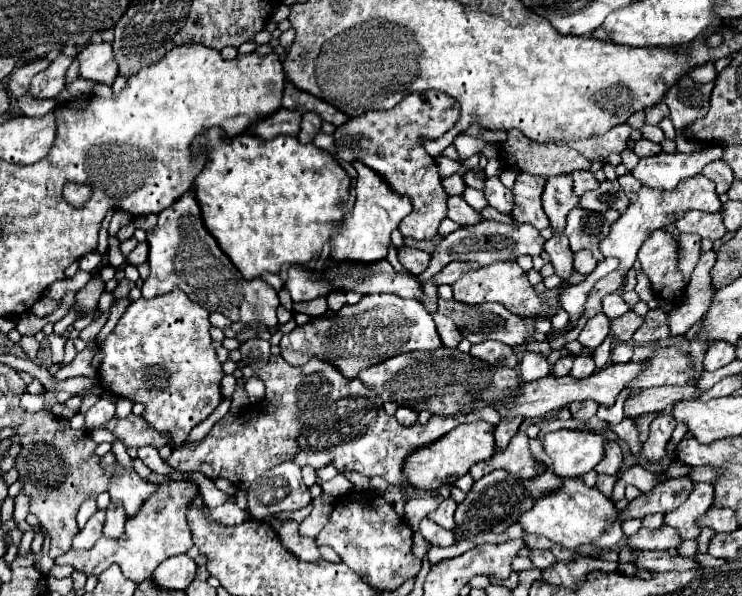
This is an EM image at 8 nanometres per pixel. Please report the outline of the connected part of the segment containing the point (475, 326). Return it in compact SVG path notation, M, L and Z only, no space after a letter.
M438 298L438 312L442 312L444 316L450 316L458 324L458 330L462 332L462 336L468 338L472 344L496 340L510 348L520 348L520 346L528 344L528 340L532 338L526 328L526 322L522 318L518 318L516 314L512 314L510 310L506 310L506 306L502 306L498 302L468 306L468 304L458 304L456 300L440 300Z

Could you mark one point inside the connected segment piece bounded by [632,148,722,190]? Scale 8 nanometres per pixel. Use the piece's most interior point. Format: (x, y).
(664, 171)

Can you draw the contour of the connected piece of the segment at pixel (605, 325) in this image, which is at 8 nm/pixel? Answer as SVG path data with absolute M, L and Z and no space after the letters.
M600 312L600 314L596 314L594 318L590 318L590 320L586 322L584 330L582 330L580 336L578 336L578 342L580 342L584 348L596 350L596 348L604 342L604 338L606 338L608 334L610 334L610 320L608 320L608 316L606 316L604 312Z

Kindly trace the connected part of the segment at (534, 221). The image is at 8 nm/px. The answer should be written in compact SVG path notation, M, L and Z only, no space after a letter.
M520 172L516 178L516 184L512 188L514 192L514 210L512 216L516 222L526 222L534 226L536 230L548 228L550 220L542 210L542 190L544 190L544 178L532 176L526 172Z

